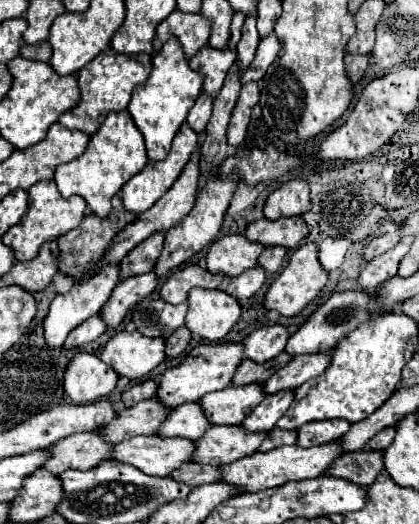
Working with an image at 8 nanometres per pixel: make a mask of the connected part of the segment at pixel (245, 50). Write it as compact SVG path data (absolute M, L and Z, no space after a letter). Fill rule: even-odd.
M255 17L247 19L245 25L243 25L243 37L237 45L237 57L239 57L239 67L243 67L243 71L251 65L253 57L255 57L255 51L257 51L257 45L259 45L261 37L255 29Z

